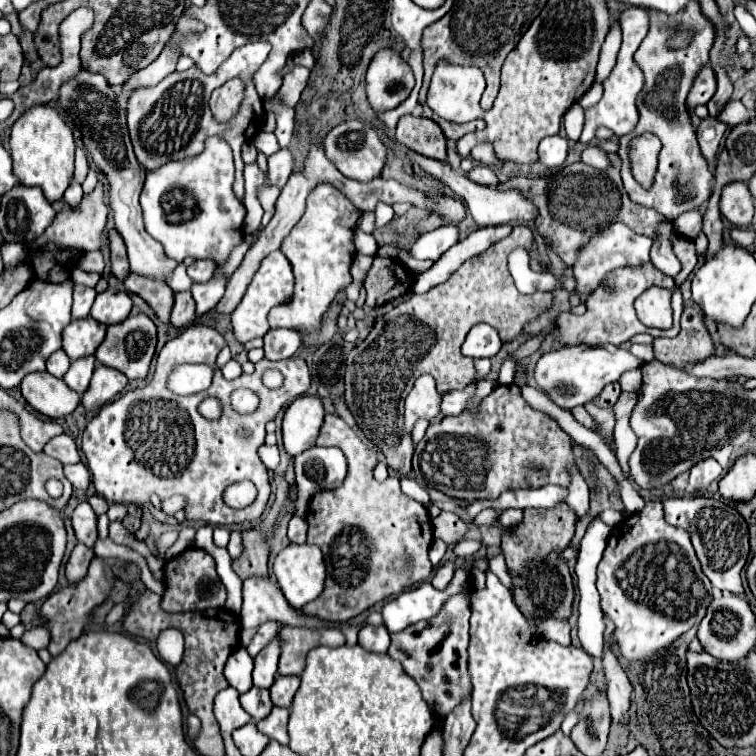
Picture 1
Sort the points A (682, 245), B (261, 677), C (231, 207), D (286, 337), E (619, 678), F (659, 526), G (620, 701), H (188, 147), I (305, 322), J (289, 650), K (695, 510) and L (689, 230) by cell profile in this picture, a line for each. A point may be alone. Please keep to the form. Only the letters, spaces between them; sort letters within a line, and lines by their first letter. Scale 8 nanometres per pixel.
A
B
C
D
E G
F
H
I
J
K
L

